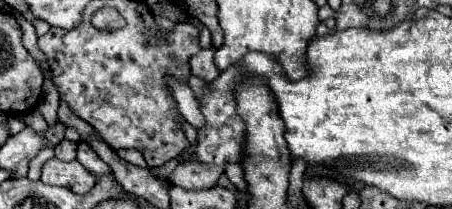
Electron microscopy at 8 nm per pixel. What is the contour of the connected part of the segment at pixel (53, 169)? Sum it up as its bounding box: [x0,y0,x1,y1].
[40,159,96,193]

